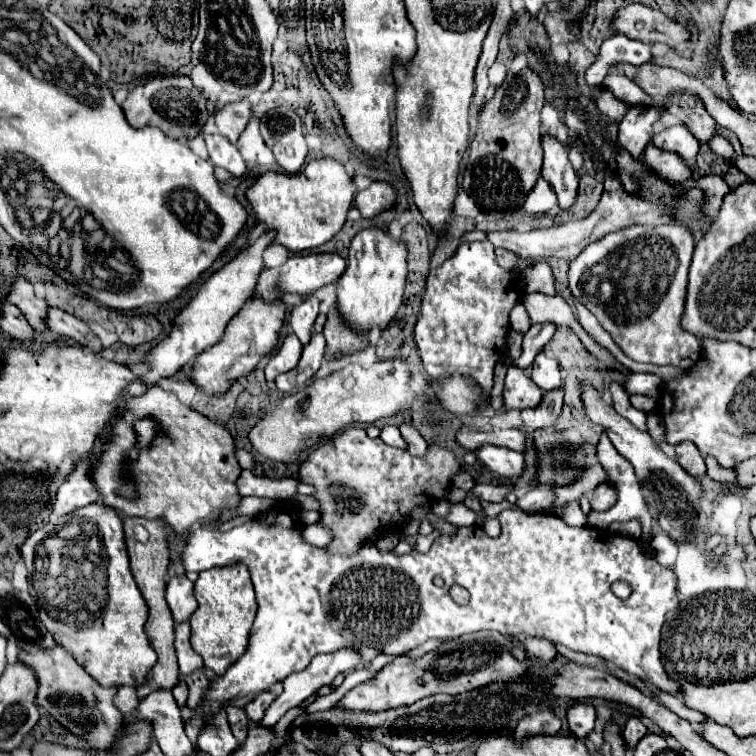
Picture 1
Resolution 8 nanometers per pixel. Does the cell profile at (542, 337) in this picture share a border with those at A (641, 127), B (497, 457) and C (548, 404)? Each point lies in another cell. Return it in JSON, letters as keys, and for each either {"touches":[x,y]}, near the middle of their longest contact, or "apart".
{"A":"apart","B":"apart","C":"apart"}

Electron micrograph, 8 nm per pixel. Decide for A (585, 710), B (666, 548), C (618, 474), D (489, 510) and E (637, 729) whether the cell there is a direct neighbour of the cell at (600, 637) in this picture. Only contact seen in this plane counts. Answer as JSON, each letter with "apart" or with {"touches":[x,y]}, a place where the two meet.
{"A":"apart","B":{"touches":[657,561]},"C":{"touches":[597,527]},"D":{"touches":[507,509]},"E":"apart"}

